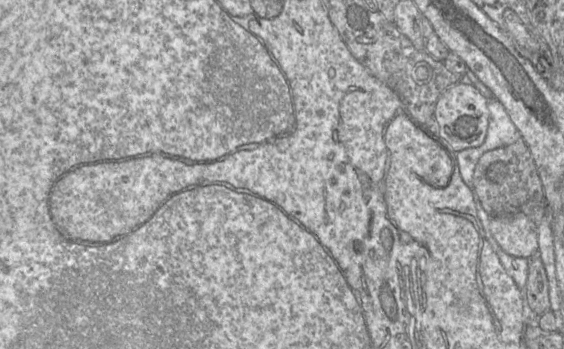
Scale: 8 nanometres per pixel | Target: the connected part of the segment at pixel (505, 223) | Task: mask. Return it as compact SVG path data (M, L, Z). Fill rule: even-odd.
M524 213L493 216L491 234L509 255L530 259L538 255L538 226Z

